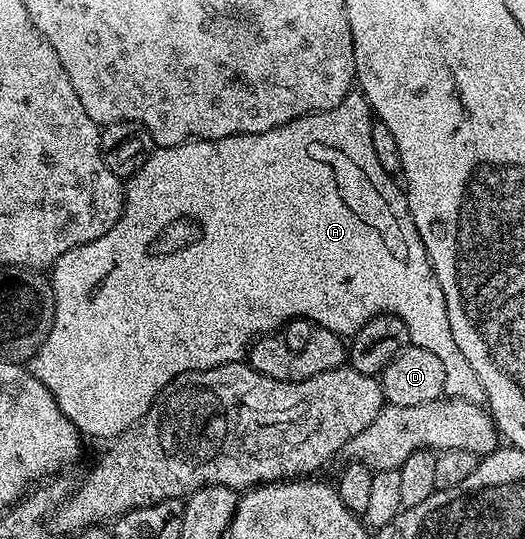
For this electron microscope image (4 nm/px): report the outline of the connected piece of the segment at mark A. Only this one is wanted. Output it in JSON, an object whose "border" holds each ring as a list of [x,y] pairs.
{"border":[[[359,90],[349,92],[343,98],[343,102],[339,102],[339,106],[335,106],[331,110],[323,110],[322,112],[313,112],[310,116],[300,116],[298,120],[287,122],[283,126],[275,126],[266,132],[259,134],[239,134],[238,136],[228,136],[227,138],[219,138],[218,140],[189,140],[186,144],[179,146],[171,146],[170,148],[157,148],[151,154],[151,158],[147,158],[147,162],[143,162],[143,166],[139,166],[136,174],[128,177],[125,189],[125,205],[121,211],[119,222],[115,222],[115,226],[111,226],[111,230],[107,230],[107,234],[103,234],[103,238],[95,238],[95,242],[87,242],[83,246],[75,246],[71,250],[67,250],[67,254],[60,256],[51,269],[51,283],[53,285],[53,297],[55,298],[55,318],[51,330],[47,334],[47,338],[43,342],[43,346],[31,361],[31,371],[35,378],[39,378],[39,382],[43,382],[43,386],[47,386],[47,390],[51,390],[51,394],[55,398],[55,402],[59,406],[62,414],[75,425],[77,431],[82,437],[98,436],[104,442],[112,441],[114,438],[121,436],[123,430],[127,430],[131,425],[138,424],[147,414],[149,407],[157,401],[157,395],[166,388],[167,385],[176,377],[181,376],[185,372],[198,372],[199,370],[211,370],[215,366],[223,366],[224,364],[236,364],[244,361],[247,356],[247,349],[258,336],[262,334],[273,334],[278,331],[277,327],[280,324],[285,324],[288,320],[293,320],[296,316],[302,316],[305,320],[314,320],[312,323],[318,328],[326,328],[332,332],[337,332],[342,338],[352,337],[353,333],[359,331],[371,318],[375,318],[379,314],[386,312],[392,316],[403,318],[403,326],[407,326],[407,334],[412,347],[422,348],[423,350],[431,350],[431,354],[435,354],[439,358],[439,362],[443,362],[443,372],[445,374],[445,396],[450,400],[466,400],[472,404],[484,405],[486,403],[485,391],[479,381],[475,370],[471,370],[471,362],[467,362],[467,358],[463,358],[463,350],[459,350],[459,346],[455,346],[455,338],[451,338],[451,322],[447,322],[447,306],[443,298],[443,290],[439,286],[439,278],[433,273],[433,267],[429,261],[427,250],[423,246],[423,242],[419,238],[419,230],[415,230],[415,222],[411,218],[411,210],[409,204],[405,200],[405,193],[402,185],[397,184],[394,177],[387,170],[383,170],[383,166],[379,166],[379,157],[375,155],[375,146],[371,146],[371,130],[375,123],[375,117],[370,109],[365,95]]]}

